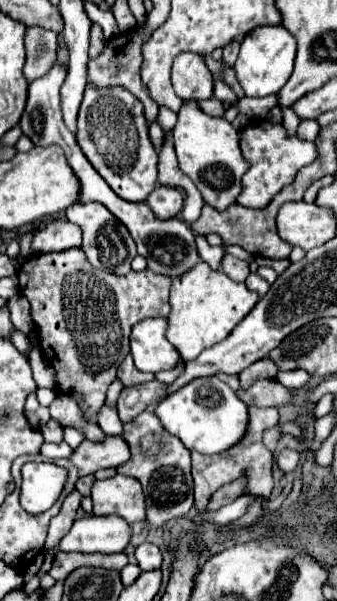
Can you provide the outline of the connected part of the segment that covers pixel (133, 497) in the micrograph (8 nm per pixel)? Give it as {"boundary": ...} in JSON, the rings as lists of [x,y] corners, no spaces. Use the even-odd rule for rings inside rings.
{"boundary":[[[115,475],[105,481],[95,481],[91,489],[91,499],[93,499],[93,515],[117,515],[127,523],[145,519],[145,495],[143,495],[141,483],[133,477]]]}

